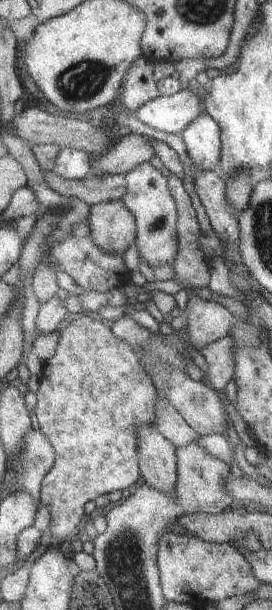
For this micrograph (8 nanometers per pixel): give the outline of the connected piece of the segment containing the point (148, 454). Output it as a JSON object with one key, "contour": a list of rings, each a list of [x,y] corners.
{"contour":[[[141,427],[137,435],[140,471],[144,483],[165,495],[175,495],[178,483],[178,449],[153,427]]]}

